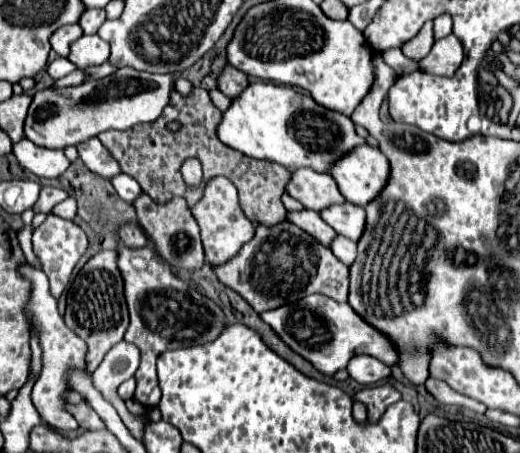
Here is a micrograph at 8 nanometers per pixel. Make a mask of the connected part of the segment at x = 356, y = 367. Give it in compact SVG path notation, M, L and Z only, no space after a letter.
M355 355L349 361L347 371L349 371L349 377L353 377L357 383L363 383L363 385L377 383L391 375L391 367L371 355Z

